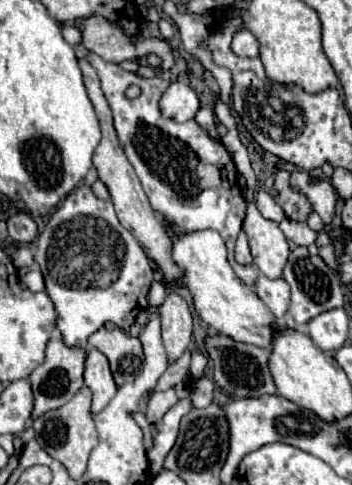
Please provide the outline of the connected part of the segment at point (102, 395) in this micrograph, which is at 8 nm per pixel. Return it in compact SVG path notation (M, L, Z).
M91 348L87 352L87 360L85 360L85 384L91 388L93 392L93 404L91 410L93 414L97 414L99 410L103 410L107 406L107 402L115 396L117 386L107 362L107 356L95 348Z

